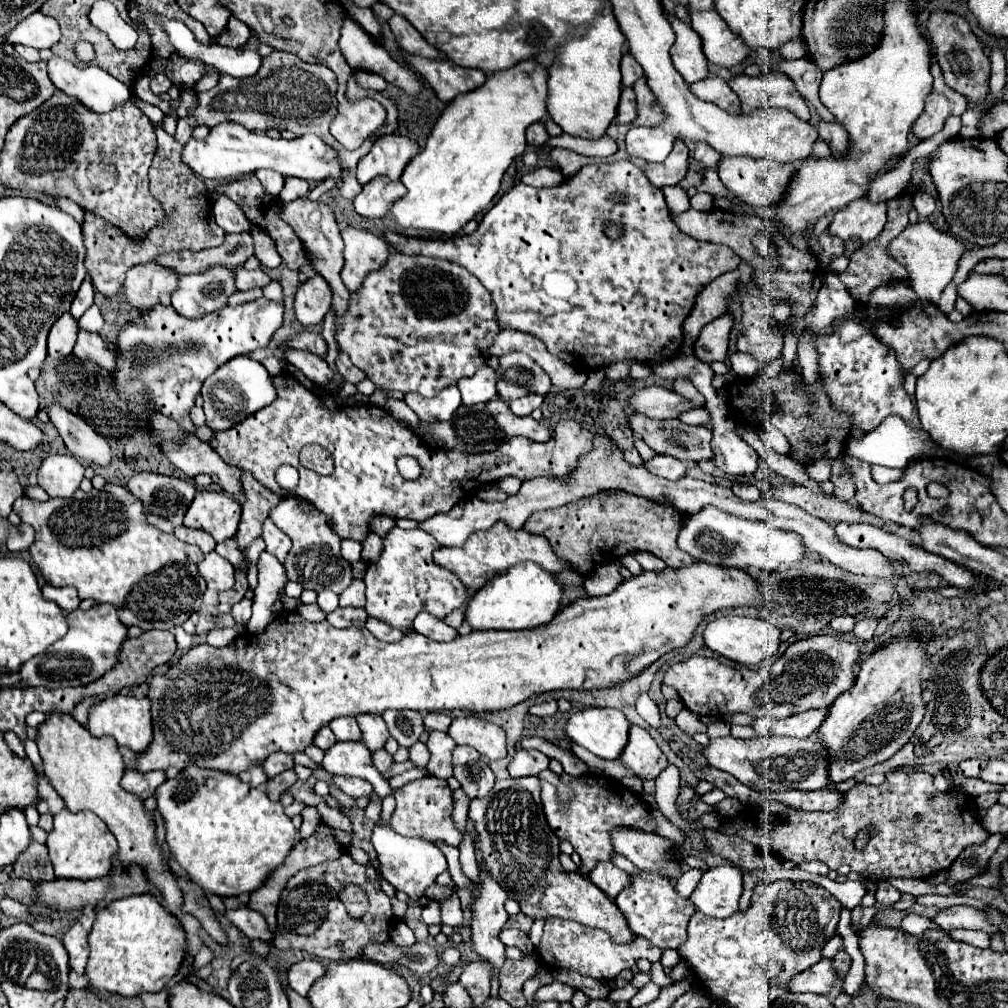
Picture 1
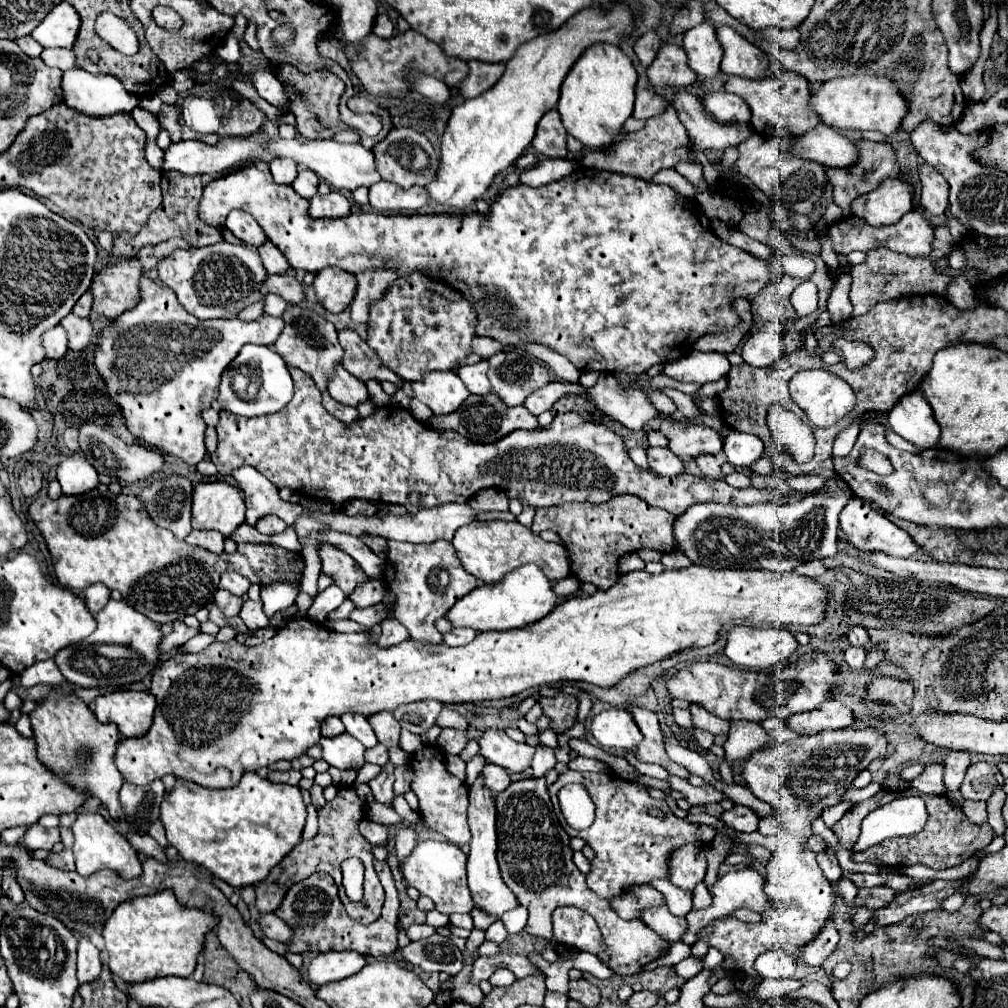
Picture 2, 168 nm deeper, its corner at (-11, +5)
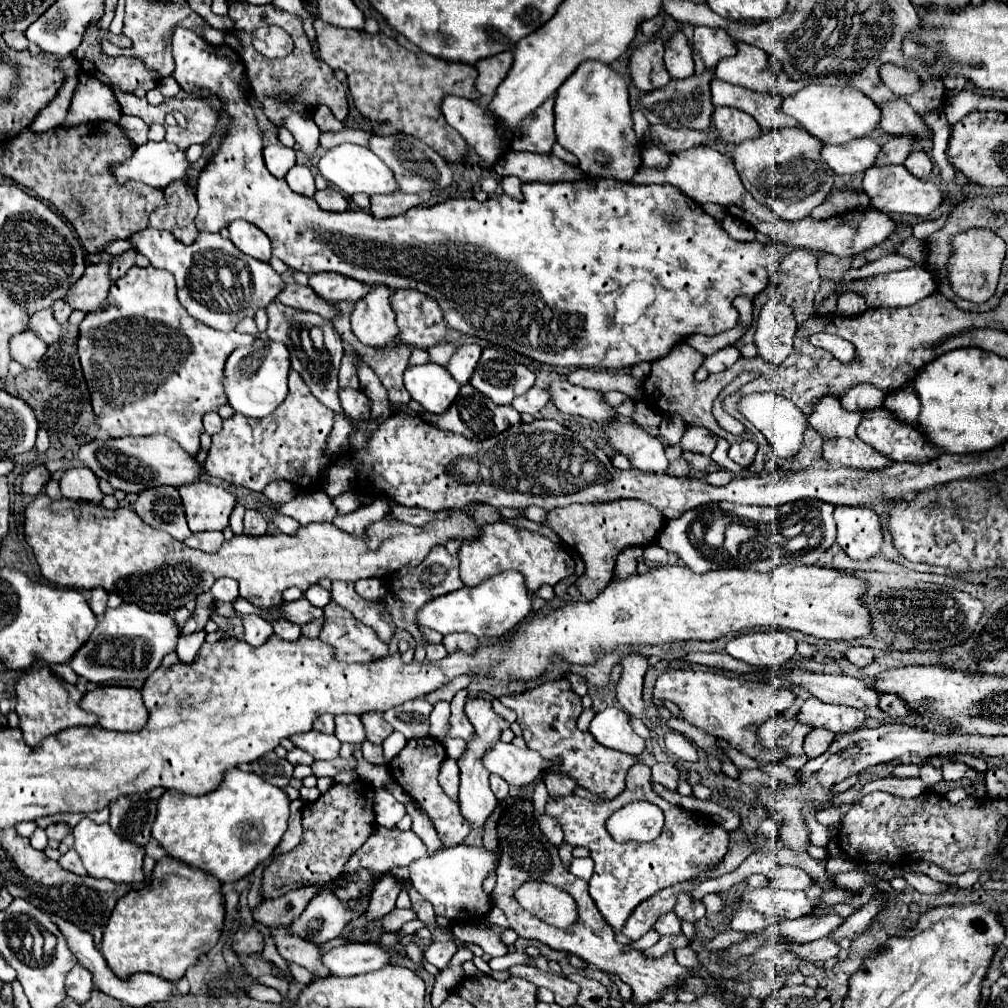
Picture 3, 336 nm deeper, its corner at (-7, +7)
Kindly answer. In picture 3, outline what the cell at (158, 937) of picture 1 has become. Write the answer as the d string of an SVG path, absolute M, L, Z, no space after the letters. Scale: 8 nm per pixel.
M173 857L159 859L153 871L155 871L153 883L149 887L129 891L115 905L115 909L109 917L109 923L103 931L101 953L103 953L109 969L117 977L129 977L133 973L147 971L147 973L159 975L163 979L177 981L185 975L187 967L195 965L197 959L201 955L209 953L219 941L219 935L223 929L223 917L225 917L221 881L209 873L191 869L189 865L185 865Z

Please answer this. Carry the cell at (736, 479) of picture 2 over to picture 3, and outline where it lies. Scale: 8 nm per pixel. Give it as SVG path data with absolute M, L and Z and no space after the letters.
M715 471L715 473L707 475L707 483L711 483L711 485L727 485L727 483L731 483L731 477L733 477L733 473L729 473L729 471Z

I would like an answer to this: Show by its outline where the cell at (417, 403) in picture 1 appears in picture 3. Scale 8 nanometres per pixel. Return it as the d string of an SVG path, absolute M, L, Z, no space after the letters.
M437 363L411 365L405 371L405 389L425 411L431 413L447 411L455 401L459 387L461 385L451 377L451 373Z

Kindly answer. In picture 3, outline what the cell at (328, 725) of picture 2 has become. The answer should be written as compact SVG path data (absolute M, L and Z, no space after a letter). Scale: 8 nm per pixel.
M321 715L319 719L315 719L313 729L315 729L315 731L321 731L321 733L335 733L333 715Z

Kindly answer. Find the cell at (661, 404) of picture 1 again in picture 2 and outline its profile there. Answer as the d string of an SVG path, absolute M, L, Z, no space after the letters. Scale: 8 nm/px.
M611 373L601 375L597 385L587 389L587 399L601 413L633 431L641 429L659 413L641 389L623 387Z

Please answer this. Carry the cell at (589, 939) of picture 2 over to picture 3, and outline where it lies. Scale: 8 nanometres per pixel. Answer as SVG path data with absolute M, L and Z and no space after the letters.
M529 881L515 891L515 897L523 905L523 909L531 911L553 927L567 929L575 927L577 923L575 901L571 899L571 895L567 895L567 891L559 887L551 887L541 881Z

